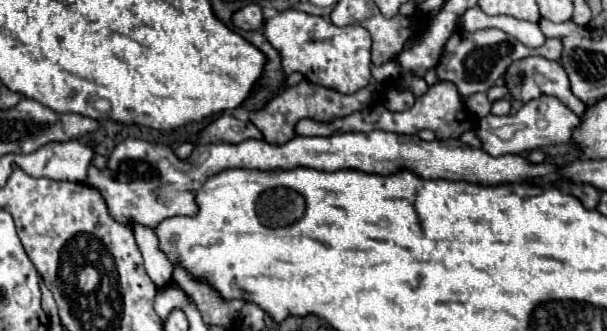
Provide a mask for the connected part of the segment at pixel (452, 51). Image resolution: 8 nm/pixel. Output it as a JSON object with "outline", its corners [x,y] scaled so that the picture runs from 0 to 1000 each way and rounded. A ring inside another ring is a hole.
{"outline":[[[753,88],[740,112],[736,136],[730,142],[730,160],[727,160],[723,196],[720,196],[720,227],[730,245],[750,251],[756,281],[759,281],[759,293],[766,299],[766,293],[773,293],[773,287],[779,287],[786,275],[799,281],[806,263],[812,263],[815,245],[829,233],[829,221],[832,221],[832,208],[835,208],[835,196],[842,184],[871,172],[871,166],[895,166],[901,178],[921,184],[924,142],[928,142],[928,130],[918,112],[908,112],[891,142],[875,148],[875,142],[855,130],[848,112],[835,106],[825,88],[796,88],[796,94],[779,94],[779,100],[773,100],[766,88]]]}

